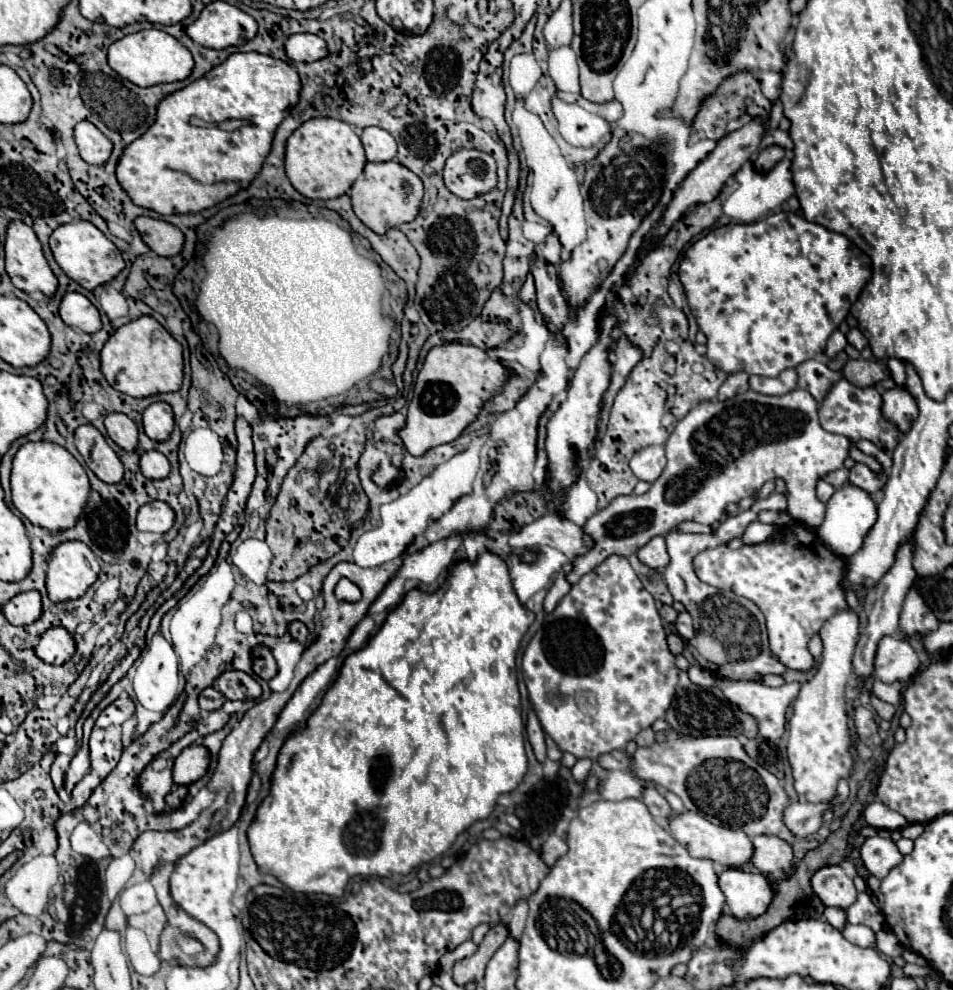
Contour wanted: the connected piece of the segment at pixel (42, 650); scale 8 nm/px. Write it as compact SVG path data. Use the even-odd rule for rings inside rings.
M51 628L41 636L35 654L47 664L65 664L75 654L75 640L65 628Z

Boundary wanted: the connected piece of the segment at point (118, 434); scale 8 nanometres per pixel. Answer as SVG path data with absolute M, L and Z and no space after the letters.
M109 414L105 418L105 428L107 428L109 438L119 448L123 448L125 452L135 452L137 450L137 444L139 444L137 424L131 418L127 418L123 414Z

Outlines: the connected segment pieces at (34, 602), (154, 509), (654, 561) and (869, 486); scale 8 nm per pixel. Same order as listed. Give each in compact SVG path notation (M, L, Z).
M37 590L17 594L3 606L5 618L15 624L15 626L27 626L39 620L43 614L43 604L41 604L41 594Z
M153 500L145 506L141 506L137 514L137 530L141 532L157 532L165 534L175 524L175 512L167 502Z
M655 536L651 538L639 552L637 552L639 560L643 564L647 564L649 568L655 568L659 572L665 570L665 566L669 564L669 554L667 554L667 546L665 546L665 538L663 536Z
M855 464L855 466L851 468L851 476L849 476L849 482L851 482L851 484L863 488L863 490L869 492L869 494L873 494L875 490L881 490L881 488L885 486L885 480L887 480L885 474L875 476L865 464Z

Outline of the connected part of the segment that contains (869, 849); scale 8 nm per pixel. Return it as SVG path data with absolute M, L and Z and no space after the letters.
M883 836L867 838L861 848L861 858L865 862L865 868L879 880L883 880L889 874L889 870L899 866L903 860L895 842Z

